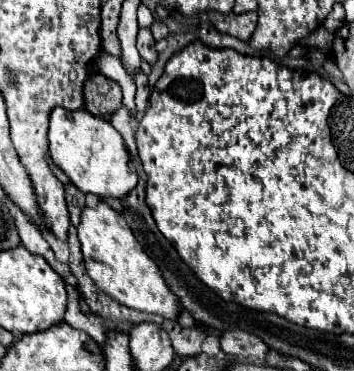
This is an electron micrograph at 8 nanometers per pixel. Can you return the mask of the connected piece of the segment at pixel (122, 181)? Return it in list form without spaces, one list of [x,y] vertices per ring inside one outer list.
[[[53,109],[49,121],[49,155],[79,191],[93,193],[101,199],[125,197],[139,181],[136,167],[131,163],[131,155],[119,131],[107,119],[87,113],[87,109]]]

